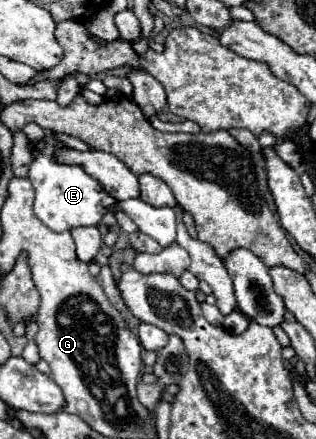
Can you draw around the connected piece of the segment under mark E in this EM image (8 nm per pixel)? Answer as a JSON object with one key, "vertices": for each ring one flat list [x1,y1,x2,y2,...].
{"vertices":[[47,136,45,140,47,140,47,148,33,160,29,168,29,180,35,188,35,204,33,204,35,216,53,232,65,232,75,226,97,226,105,210,113,212,117,200,111,198,95,178,83,172,83,168,57,164,53,152,55,146,63,146,63,144,59,144,53,136]]}

